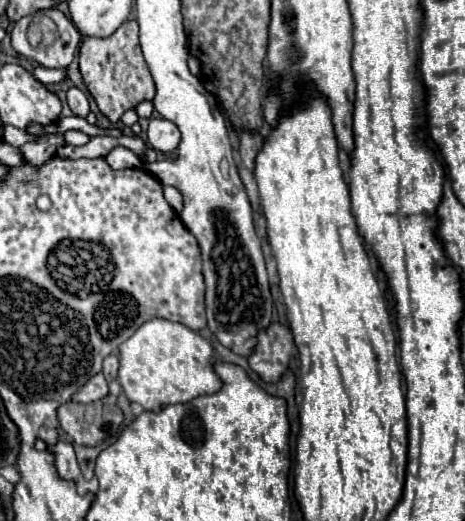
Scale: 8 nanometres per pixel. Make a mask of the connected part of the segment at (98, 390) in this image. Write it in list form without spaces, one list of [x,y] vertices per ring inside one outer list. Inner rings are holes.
[[[96,374],[94,378],[90,378],[84,388],[72,398],[74,402],[82,402],[82,404],[88,404],[88,402],[94,402],[94,400],[102,400],[104,396],[108,396],[108,382],[104,378],[104,374]]]

